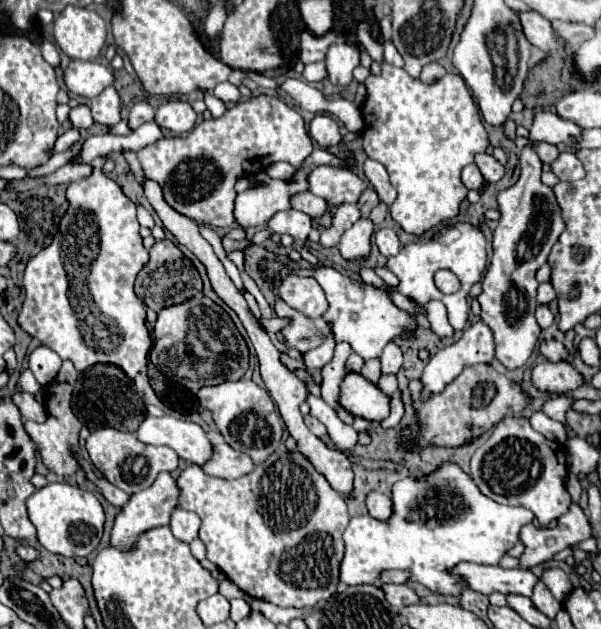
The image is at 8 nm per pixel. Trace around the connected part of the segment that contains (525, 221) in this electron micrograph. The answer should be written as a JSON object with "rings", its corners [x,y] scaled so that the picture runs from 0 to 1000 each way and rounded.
{"rings":[[[877,229],[867,238],[864,264],[867,280],[860,293],[830,305],[827,312],[834,350],[820,369],[820,417],[804,439],[804,464],[794,474],[800,483],[800,509],[824,531],[824,566],[850,588],[877,576],[900,531],[900,521],[887,502],[894,490],[890,471],[897,455],[890,436],[910,417],[920,388],[940,366],[927,315],[920,312],[920,302],[900,289],[903,261],[887,232]]]}

